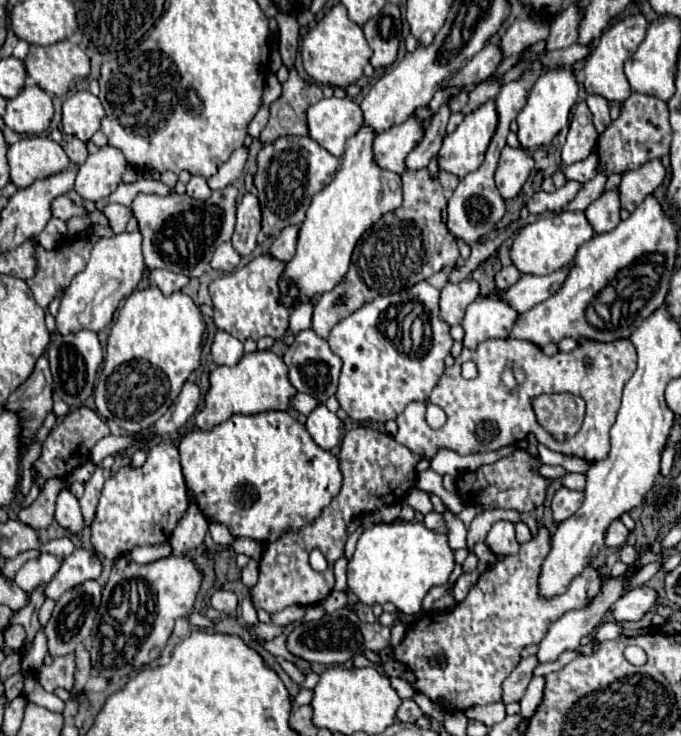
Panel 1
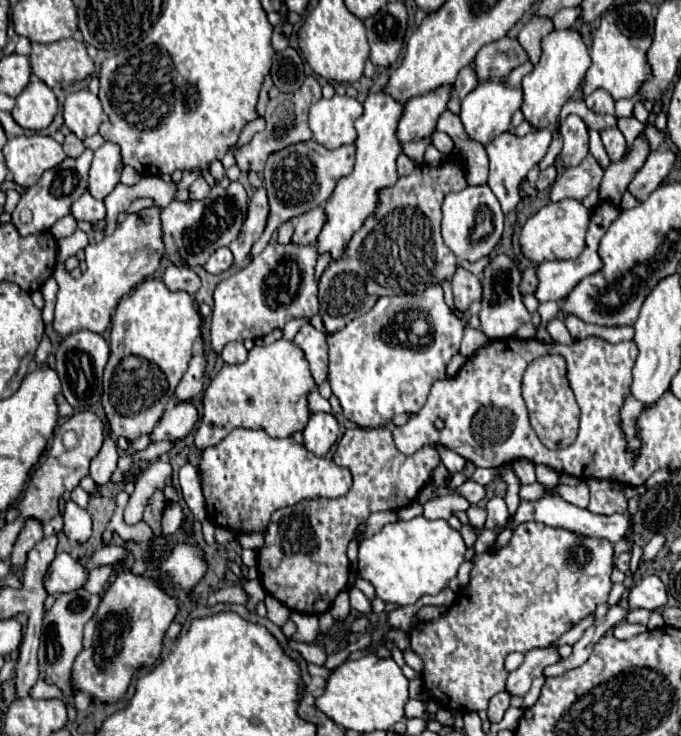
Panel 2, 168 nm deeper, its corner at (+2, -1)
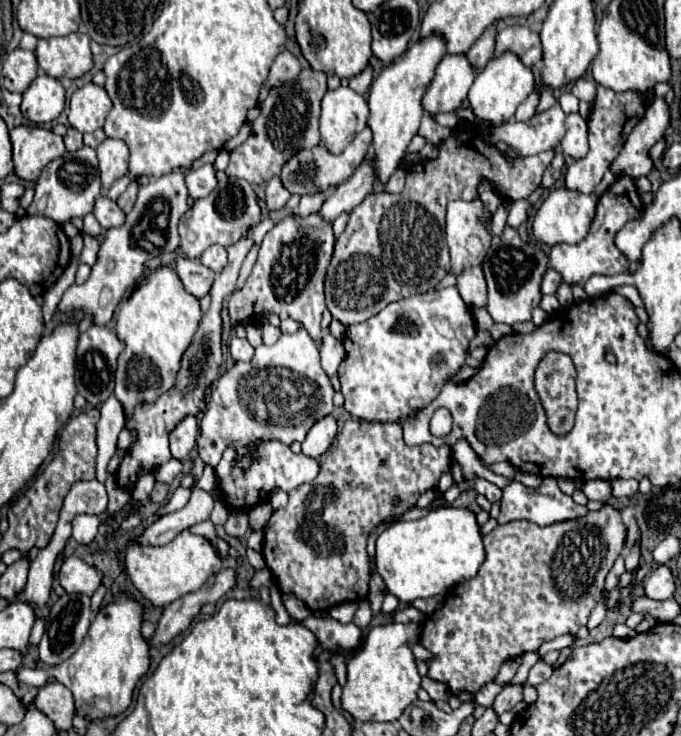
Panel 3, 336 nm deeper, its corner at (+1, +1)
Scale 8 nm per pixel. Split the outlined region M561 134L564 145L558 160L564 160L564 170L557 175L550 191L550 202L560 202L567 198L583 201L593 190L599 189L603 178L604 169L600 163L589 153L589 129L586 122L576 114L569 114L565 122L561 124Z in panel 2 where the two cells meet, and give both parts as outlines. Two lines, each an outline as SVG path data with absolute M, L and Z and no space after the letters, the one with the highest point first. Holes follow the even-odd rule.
M569 114L561 124L564 145L558 160L564 160L562 166L578 166L589 153L589 129L586 122L576 114Z
M588 153L578 166L564 167L557 175L550 191L550 202L560 202L567 198L583 201L593 190L599 189L604 169Z

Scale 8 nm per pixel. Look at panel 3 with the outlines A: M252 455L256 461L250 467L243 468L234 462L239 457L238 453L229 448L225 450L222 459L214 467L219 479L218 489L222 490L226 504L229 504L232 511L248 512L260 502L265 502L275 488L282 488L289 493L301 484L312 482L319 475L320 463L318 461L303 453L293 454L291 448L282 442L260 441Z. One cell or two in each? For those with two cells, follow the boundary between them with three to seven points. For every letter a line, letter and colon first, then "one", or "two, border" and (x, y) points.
A: one

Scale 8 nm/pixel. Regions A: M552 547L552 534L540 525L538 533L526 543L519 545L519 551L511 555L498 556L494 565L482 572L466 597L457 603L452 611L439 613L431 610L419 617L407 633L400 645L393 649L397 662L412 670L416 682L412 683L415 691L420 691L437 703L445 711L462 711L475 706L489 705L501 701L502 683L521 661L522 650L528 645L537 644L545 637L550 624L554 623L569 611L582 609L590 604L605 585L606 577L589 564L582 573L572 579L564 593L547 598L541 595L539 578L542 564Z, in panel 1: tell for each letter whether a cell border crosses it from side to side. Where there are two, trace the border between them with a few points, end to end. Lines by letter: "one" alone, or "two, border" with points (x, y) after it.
A: one

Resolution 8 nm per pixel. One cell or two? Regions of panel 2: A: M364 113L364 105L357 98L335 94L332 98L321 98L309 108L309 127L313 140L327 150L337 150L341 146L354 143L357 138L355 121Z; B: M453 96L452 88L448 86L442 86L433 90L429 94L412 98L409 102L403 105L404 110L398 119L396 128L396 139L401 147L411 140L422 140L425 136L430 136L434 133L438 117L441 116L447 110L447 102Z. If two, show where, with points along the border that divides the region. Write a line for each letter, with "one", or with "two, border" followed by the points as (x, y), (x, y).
A: one
B: one

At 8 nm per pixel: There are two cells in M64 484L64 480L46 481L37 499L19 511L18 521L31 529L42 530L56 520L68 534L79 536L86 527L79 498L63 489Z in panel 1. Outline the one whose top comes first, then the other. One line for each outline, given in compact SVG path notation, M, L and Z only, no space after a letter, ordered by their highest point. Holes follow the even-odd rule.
M64 480L46 481L37 499L31 505L19 511L18 521L35 530L49 527L55 520L57 495L63 490L64 484Z
M67 489L57 495L55 506L55 520L68 534L79 536L85 529L84 516L82 516L79 498Z

